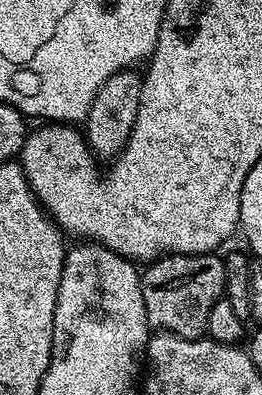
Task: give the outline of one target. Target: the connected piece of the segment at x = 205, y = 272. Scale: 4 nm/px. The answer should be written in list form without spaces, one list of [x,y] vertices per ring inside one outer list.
[[[184,254],[160,256],[145,265],[142,293],[151,329],[171,332],[180,338],[200,340],[207,335],[208,314],[226,291],[226,262],[221,255]]]

